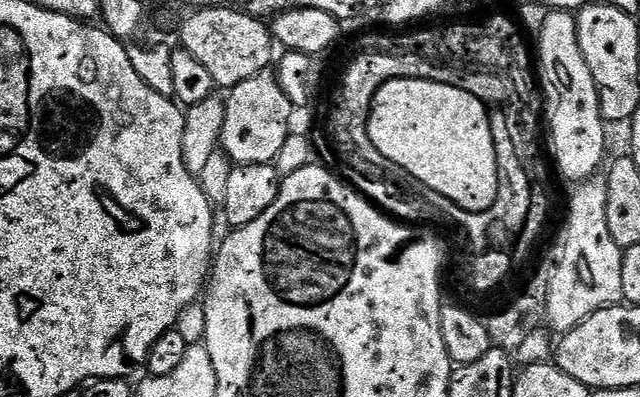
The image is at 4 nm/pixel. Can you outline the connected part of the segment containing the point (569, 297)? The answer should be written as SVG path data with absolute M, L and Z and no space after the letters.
M589 179L579 186L580 189L568 201L568 230L564 233L564 250L559 250L554 279L550 283L548 296L547 324L557 329L557 334L569 333L578 323L582 323L594 311L605 309L611 305L619 305L624 301L622 295L622 259L624 254L614 243L614 235L610 235L608 226L608 196L604 181Z

